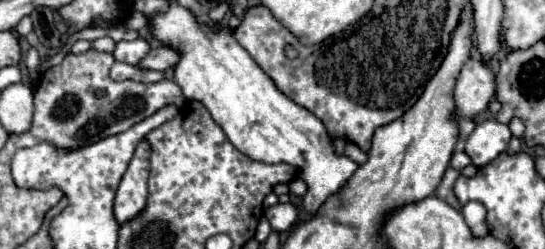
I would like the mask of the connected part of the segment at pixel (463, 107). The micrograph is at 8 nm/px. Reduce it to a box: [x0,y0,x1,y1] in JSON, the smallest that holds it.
[454,58,496,118]

